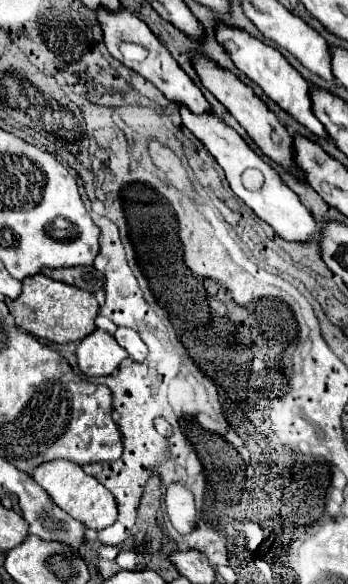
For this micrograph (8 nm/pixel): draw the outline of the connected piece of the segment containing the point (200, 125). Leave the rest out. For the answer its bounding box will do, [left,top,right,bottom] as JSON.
[179,107,317,243]

